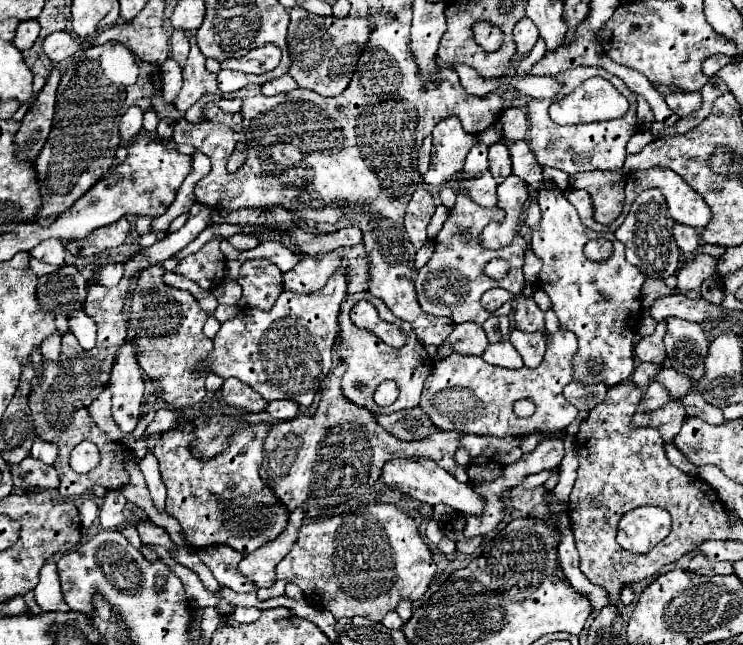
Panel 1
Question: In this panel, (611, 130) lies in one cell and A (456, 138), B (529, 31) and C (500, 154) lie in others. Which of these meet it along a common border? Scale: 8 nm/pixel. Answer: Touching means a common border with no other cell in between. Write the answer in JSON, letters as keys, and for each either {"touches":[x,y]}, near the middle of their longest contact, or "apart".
{"A":"apart","B":"apart","C":"apart"}

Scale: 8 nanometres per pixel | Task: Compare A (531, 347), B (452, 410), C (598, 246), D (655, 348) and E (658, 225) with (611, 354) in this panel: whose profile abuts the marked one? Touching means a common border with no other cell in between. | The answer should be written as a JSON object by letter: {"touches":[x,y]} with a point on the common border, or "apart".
{"A":"apart","B":{"touches":[576,340]},"C":{"touches":[598,238]},"D":{"touches":[633,349]},"E":{"touches":[625,256]}}

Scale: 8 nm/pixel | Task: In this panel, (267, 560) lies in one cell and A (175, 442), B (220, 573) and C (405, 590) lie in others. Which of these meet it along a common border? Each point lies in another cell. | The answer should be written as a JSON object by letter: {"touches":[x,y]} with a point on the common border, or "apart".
{"A":{"touches":[272,539]},"B":{"touches":[240,571]},"C":{"touches":[281,559]}}

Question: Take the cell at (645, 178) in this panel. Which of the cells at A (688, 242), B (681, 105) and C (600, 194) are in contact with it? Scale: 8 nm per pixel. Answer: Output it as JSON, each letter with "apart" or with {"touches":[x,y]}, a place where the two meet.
{"A":{"touches":[687,225]},"B":"apart","C":{"touches":[624,194]}}

